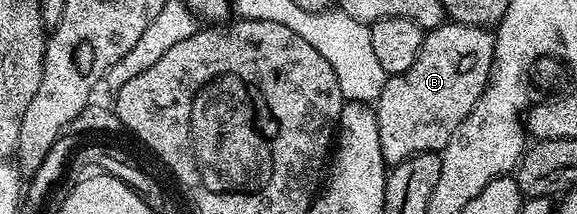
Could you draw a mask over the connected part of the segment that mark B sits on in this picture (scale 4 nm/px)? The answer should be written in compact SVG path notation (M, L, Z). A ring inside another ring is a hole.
M441 23L425 32L418 59L414 59L405 73L389 76L382 87L382 95L374 103L385 166L400 165L407 157L413 157L416 153L444 150L458 123L462 123L462 119L470 115L474 103L478 103L482 91L488 85L495 42L493 30L482 25Z

